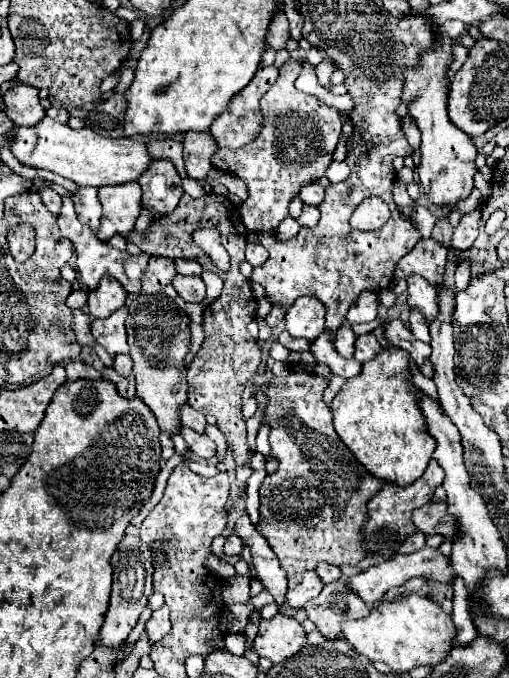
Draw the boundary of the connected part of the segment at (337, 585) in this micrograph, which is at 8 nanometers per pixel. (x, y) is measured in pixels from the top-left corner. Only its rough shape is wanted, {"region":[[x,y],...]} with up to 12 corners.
{"region":[[348,578],[326,584],[306,606],[308,618],[334,638],[342,622],[370,608],[348,590]]}

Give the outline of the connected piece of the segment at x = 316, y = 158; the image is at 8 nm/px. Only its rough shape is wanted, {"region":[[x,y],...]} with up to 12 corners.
{"region":[[282,64],[258,138],[212,166],[246,182],[240,218],[270,232],[326,174],[340,112]]}

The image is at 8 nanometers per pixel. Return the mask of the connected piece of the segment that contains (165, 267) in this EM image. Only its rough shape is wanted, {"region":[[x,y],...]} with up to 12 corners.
{"region":[[150,256],[144,294],[162,292],[176,276],[174,260]]}

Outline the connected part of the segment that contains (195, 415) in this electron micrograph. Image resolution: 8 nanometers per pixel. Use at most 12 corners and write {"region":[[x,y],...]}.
{"region":[[188,404],[180,406],[180,422],[204,432],[204,416]]}

